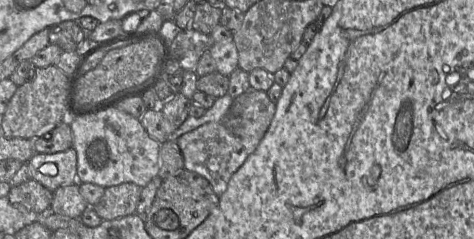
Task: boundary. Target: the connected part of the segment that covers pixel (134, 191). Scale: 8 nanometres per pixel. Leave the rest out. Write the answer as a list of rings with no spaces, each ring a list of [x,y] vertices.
[[[121,183],[106,187],[101,199],[93,207],[104,220],[113,220],[136,213],[141,187],[134,183]]]

